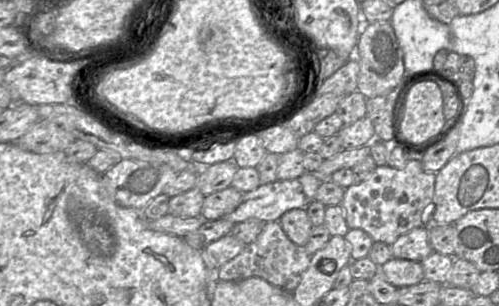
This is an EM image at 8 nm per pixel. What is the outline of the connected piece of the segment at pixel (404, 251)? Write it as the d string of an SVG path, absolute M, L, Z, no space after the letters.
M415 227L400 235L391 245L391 253L394 258L422 262L433 253L429 241L429 228Z

